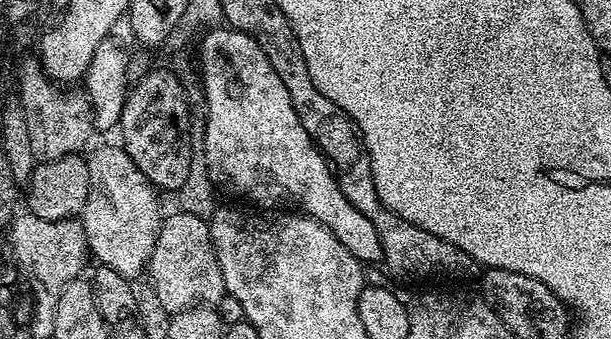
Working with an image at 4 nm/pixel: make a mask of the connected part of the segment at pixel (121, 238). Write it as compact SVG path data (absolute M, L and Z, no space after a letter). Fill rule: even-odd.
M99 147L91 155L88 154L87 164L89 165L89 195L86 198L86 205L83 206L81 222L83 231L86 233L88 252L93 259L102 266L116 269L130 279L136 277L150 262L153 245L160 233L160 225L163 220L163 212L159 207L158 194L151 186L151 183L129 157L126 148Z

